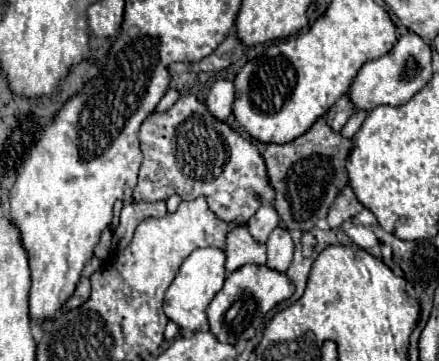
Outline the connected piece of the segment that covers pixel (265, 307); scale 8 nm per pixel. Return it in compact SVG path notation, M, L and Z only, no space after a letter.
M242 265L240 269L232 271L224 287L216 293L212 303L208 305L208 323L212 333L220 337L220 341L228 341L230 345L236 345L240 337L252 339L260 323L264 323L266 315L284 299L290 299L294 293L294 283L286 273L280 273L276 269L270 269L266 265Z

